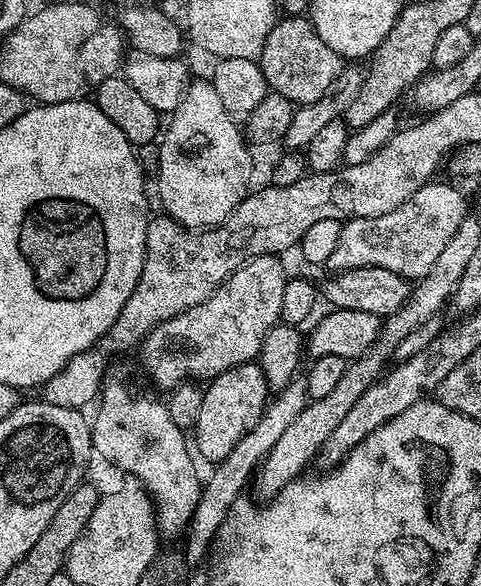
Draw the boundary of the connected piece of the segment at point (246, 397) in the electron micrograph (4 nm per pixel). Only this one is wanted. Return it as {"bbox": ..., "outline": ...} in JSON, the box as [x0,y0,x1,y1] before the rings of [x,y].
{"bbox":[192,362,268,462],"outline":[[[257,362],[232,366],[214,377],[205,385],[200,402],[200,418],[192,430],[192,444],[198,447],[197,455],[209,462],[228,458],[228,453],[236,447],[236,442],[260,422],[268,403],[268,389],[264,370]]]}

